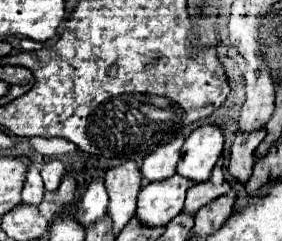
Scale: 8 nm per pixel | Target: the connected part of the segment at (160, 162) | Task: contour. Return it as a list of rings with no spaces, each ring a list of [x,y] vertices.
[[[174,138],[172,142],[156,148],[150,156],[144,158],[142,174],[148,182],[164,180],[176,172],[176,162],[180,158],[180,148],[184,144],[184,138]]]

